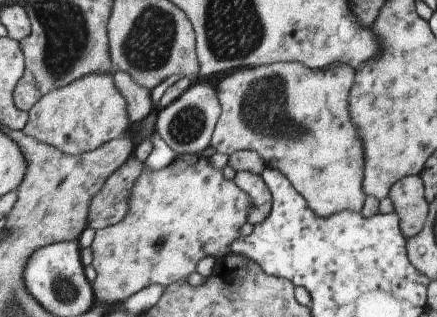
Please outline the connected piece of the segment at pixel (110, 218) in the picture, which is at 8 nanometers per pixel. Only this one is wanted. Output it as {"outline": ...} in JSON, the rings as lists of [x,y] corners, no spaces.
{"outline":[[[130,156],[116,172],[112,172],[102,184],[102,187],[92,196],[89,203],[89,211],[86,212],[87,227],[90,229],[101,230],[105,227],[118,223],[127,212],[129,193],[133,186],[134,180],[140,175],[144,163]]]}

